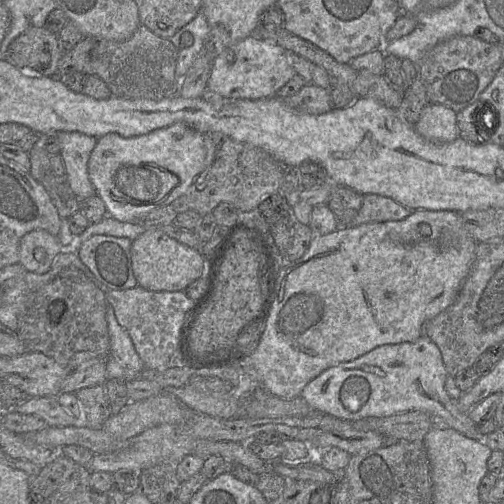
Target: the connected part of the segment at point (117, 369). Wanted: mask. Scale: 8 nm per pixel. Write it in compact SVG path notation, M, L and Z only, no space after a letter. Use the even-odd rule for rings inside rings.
M108 304L107 322L110 338L110 353L106 359L107 379L128 382L138 378L145 369L126 329L118 322L114 308Z

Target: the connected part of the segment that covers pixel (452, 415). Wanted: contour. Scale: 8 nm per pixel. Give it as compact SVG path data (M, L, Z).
M422 335L414 342L378 346L355 360L328 368L311 380L304 387L300 396L315 411L348 421L368 417L390 417L409 411L421 411L433 418L433 426L445 424L468 438L482 441L485 436L479 432L478 425L458 407L457 401L451 399L447 393L445 389L447 375L440 349L427 336Z

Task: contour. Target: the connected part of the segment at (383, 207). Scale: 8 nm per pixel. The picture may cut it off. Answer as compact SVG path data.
M363 195L362 206L358 214L349 225L339 224L339 227L351 227L354 225L399 221L408 217L412 210L399 202L382 195Z

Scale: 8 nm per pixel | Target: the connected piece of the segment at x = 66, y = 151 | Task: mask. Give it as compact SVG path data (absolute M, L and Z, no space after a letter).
M58 132L57 136L71 189L79 200L96 195L96 189L89 178L88 161L98 138L80 132Z

